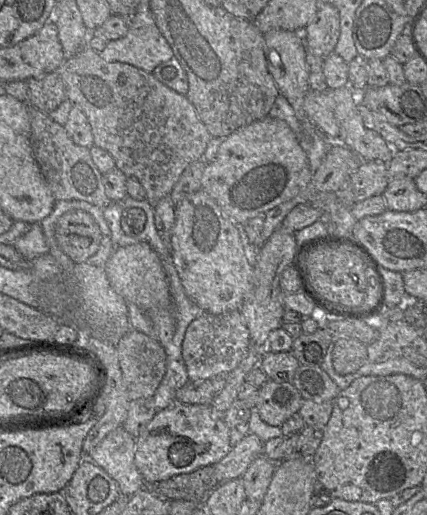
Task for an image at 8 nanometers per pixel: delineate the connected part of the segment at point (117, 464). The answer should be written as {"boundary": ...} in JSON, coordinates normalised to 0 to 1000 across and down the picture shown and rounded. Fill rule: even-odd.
{"boundary":[[[279,827],[208,880],[208,889],[241,909],[276,940],[286,963],[309,963],[340,946],[316,897],[316,849]]]}

